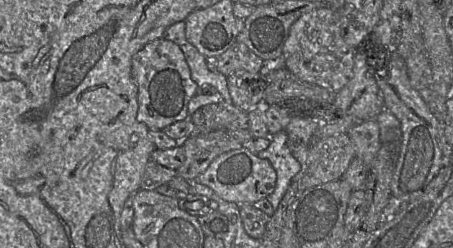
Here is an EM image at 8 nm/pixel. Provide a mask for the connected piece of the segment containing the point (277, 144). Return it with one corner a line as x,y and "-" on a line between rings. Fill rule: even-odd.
285,130
271,135
270,145
267,149
259,152
257,156
267,159
277,173
275,190
266,198
276,211
292,179
301,170
301,164
287,146
287,133

